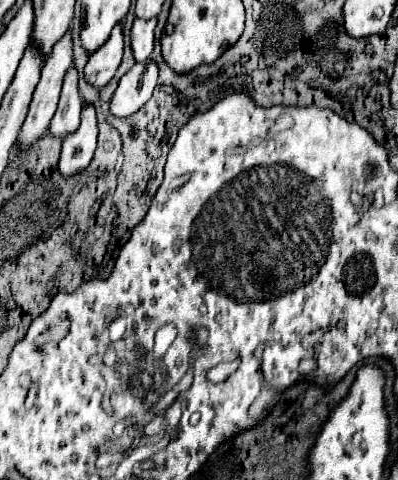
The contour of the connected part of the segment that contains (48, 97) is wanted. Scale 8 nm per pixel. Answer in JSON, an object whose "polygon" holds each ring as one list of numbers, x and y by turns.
{"polygon":[[69,30,53,46,53,52,45,60,45,66,41,70,41,80,33,92,29,114,19,132,19,140,17,140,19,148,29,146,33,140,37,140,47,132,49,122,57,110,57,100,65,72,69,70,71,64,73,64,73,38]]}

